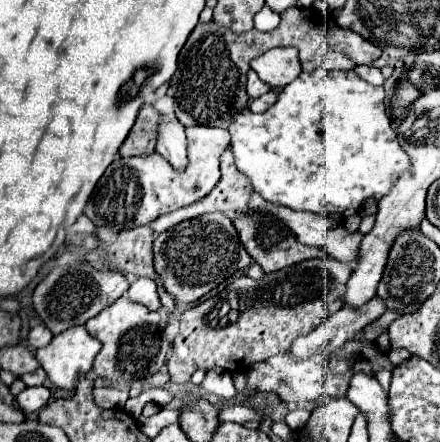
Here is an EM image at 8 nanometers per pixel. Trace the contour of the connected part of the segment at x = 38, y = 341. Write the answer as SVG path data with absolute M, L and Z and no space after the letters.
M37 325L29 331L29 343L33 349L39 349L39 347L45 347L51 339L53 339L53 333L45 327L45 325Z

